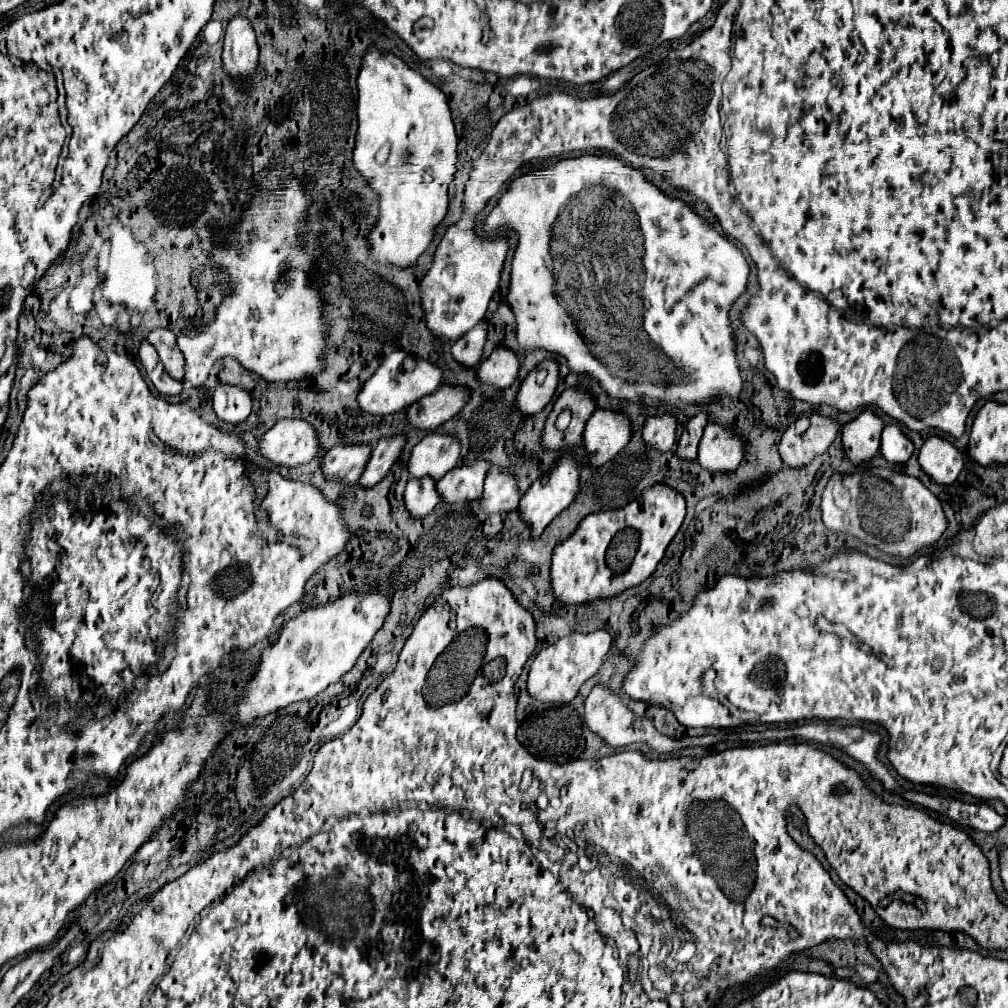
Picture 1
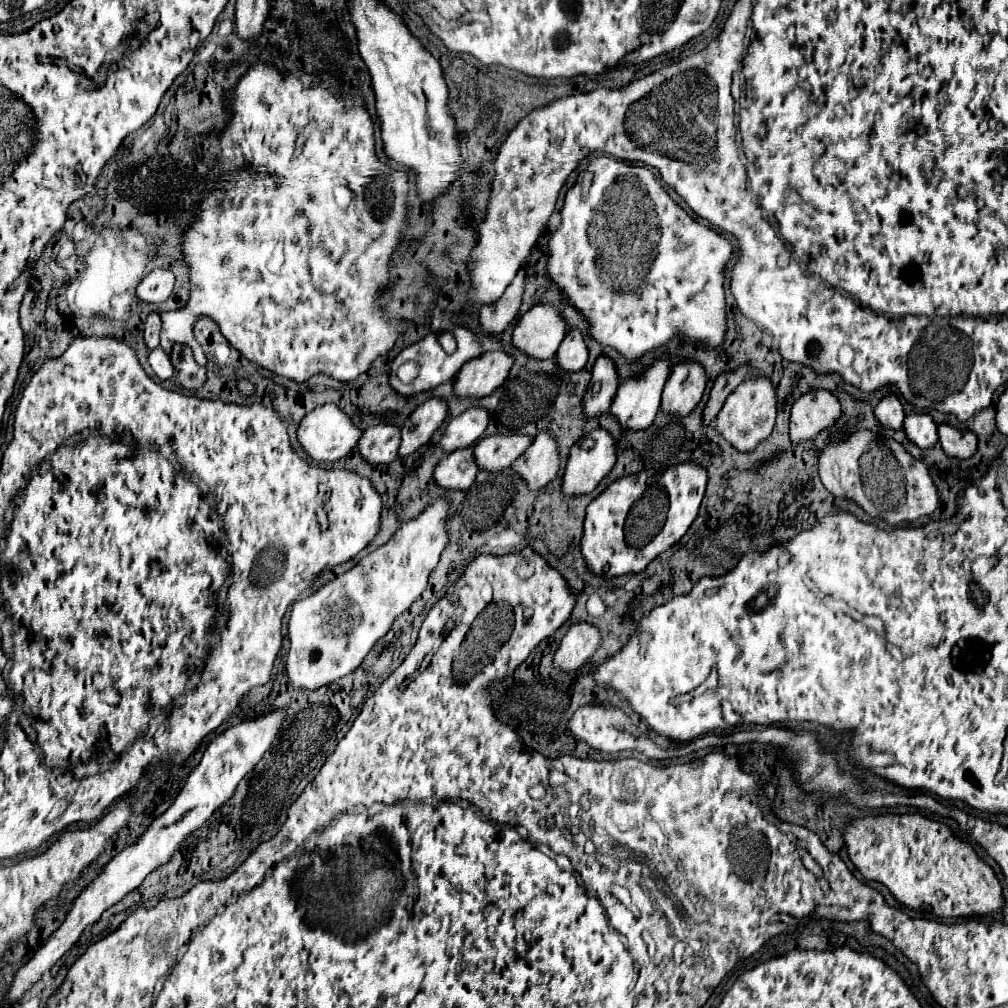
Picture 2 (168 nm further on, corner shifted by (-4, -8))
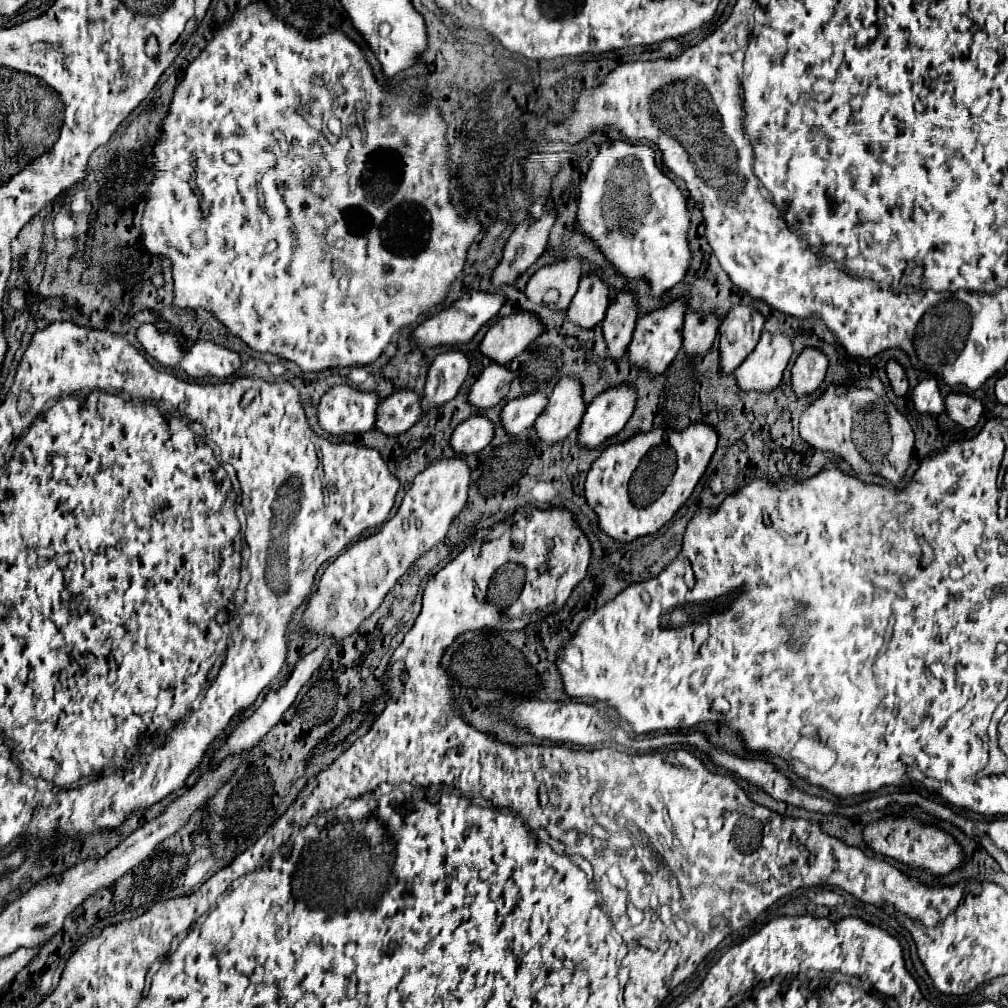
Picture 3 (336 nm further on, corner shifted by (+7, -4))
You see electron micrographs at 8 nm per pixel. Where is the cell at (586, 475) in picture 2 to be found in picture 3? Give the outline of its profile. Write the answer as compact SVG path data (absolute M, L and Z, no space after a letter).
M619 385L597 395L587 407L579 425L579 449L595 449L605 439L615 437L635 407L635 389Z

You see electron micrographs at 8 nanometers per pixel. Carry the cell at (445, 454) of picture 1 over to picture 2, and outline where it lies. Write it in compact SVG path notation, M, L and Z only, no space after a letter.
M470 407L456 419L452 419L446 427L446 435L440 441L440 447L450 453L454 449L468 447L478 441L478 437L486 431L490 423L490 411L484 407Z

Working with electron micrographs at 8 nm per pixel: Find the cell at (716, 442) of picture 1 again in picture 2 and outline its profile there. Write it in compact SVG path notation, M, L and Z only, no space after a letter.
M754 373L744 383L740 383L726 399L722 411L716 417L716 429L738 451L752 451L762 439L770 435L776 421L776 413L778 413L778 399L776 399L776 387L772 385L772 379L768 375Z

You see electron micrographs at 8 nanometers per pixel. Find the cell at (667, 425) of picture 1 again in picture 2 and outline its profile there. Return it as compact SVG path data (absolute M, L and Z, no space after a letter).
M678 361L662 393L662 411L670 415L688 415L706 389L706 371L696 361Z

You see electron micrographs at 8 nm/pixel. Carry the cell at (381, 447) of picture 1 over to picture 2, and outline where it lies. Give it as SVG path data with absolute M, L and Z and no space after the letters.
M430 397L422 405L418 405L402 427L402 445L398 455L406 457L414 453L418 447L422 447L426 441L430 441L430 437L444 423L446 417L448 403L444 399Z

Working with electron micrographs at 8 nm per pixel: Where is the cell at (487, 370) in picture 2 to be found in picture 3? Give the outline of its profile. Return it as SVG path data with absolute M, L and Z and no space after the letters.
M513 313L497 321L483 337L479 351L483 357L497 365L511 363L521 351L525 351L537 335L541 335L543 327L531 313Z

